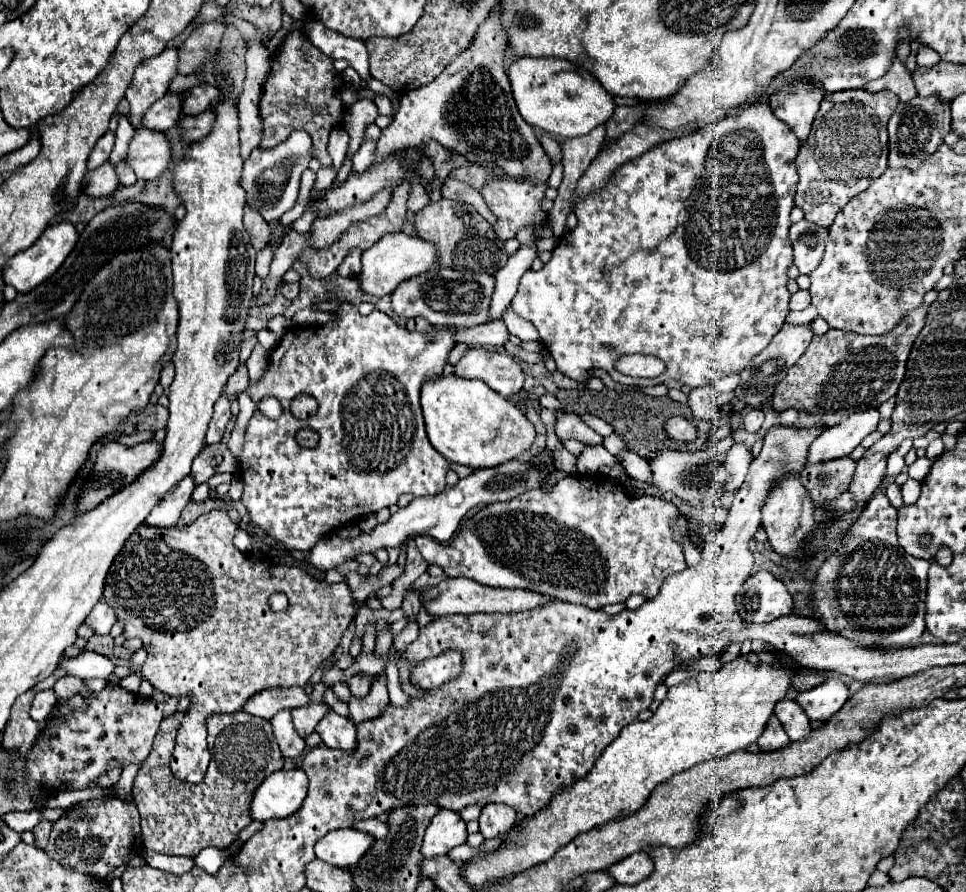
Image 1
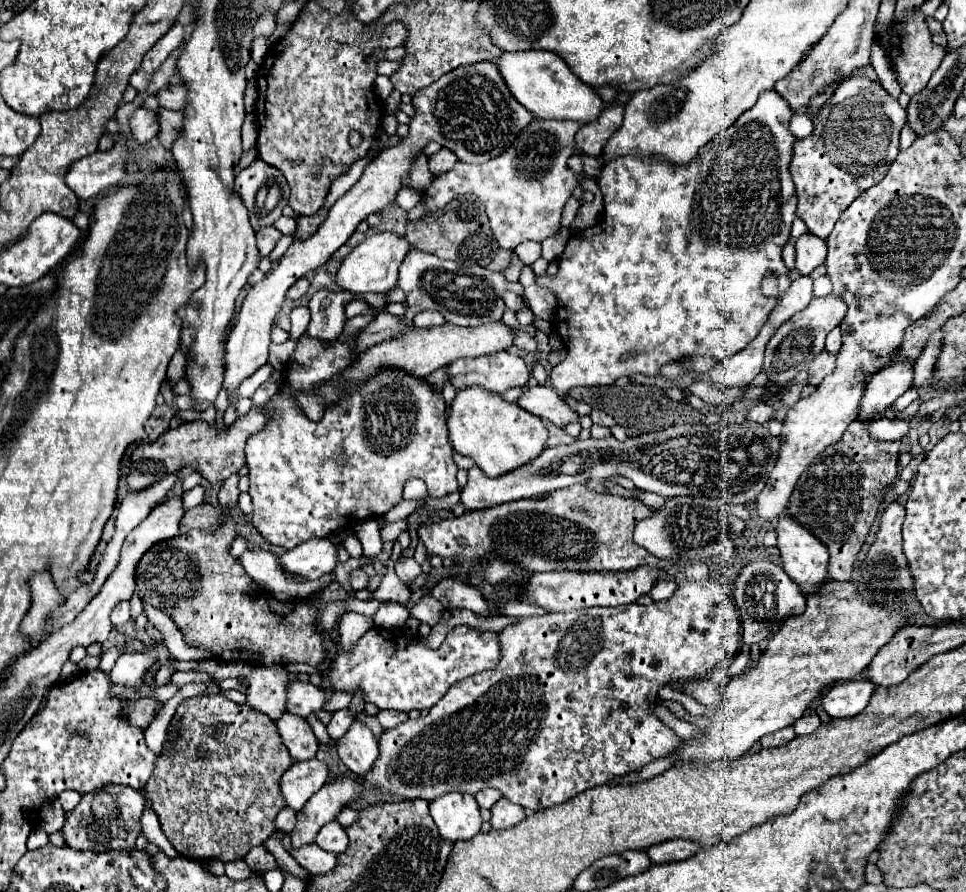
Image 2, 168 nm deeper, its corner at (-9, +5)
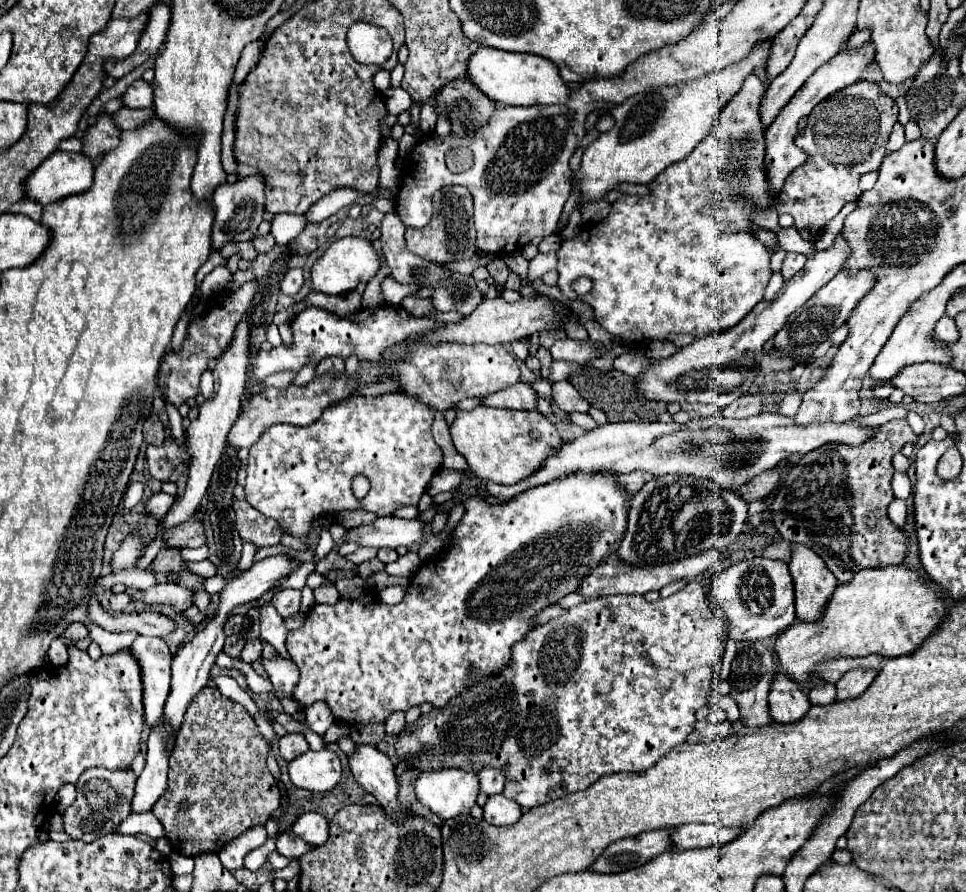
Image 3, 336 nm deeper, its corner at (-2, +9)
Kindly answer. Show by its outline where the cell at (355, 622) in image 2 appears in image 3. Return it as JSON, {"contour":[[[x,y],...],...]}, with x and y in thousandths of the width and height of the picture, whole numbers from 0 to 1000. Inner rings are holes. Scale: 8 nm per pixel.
{"contour":[[[337,652],[335,657],[325,661],[325,673],[329,677],[348,677],[348,675],[352,675],[352,666],[344,652]]]}

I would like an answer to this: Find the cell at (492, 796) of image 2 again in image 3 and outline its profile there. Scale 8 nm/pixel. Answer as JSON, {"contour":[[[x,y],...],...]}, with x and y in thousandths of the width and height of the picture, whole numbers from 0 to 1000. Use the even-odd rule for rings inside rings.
{"contour":[[[503,861],[495,868],[495,872],[497,872],[497,890],[509,892],[509,890],[518,890],[522,886],[522,868],[518,863]]]}

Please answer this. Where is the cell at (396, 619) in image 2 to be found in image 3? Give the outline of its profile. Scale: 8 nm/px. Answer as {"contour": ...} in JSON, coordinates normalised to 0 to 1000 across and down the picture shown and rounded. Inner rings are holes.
{"contour":[[[402,657],[400,661],[395,661],[395,664],[391,666],[391,673],[393,673],[395,677],[402,677],[402,679],[412,677],[416,670],[418,670],[418,661],[416,661],[414,657]]]}

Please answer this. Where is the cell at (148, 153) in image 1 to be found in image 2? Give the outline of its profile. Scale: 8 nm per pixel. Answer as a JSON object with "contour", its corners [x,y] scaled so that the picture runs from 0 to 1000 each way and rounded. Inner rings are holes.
{"contour":[[[119,159],[113,170],[98,170],[78,179],[67,193],[67,206],[82,224],[92,224],[111,215],[129,202],[129,182],[138,179],[136,170]]]}

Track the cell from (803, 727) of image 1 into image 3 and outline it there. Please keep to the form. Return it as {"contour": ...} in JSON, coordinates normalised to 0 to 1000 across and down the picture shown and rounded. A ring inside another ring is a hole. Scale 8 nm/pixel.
{"contour":[[[807,758],[797,771],[797,798],[799,805],[807,812],[820,812],[832,805],[832,800],[839,796],[839,785],[834,776],[820,762]]]}

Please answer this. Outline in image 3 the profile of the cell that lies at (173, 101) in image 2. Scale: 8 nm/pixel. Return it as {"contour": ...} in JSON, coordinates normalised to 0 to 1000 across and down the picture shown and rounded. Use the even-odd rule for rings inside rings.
{"contour":[[[141,90],[130,101],[126,112],[128,112],[128,119],[133,119],[133,121],[157,121],[157,114],[159,114],[157,94],[151,90]]]}

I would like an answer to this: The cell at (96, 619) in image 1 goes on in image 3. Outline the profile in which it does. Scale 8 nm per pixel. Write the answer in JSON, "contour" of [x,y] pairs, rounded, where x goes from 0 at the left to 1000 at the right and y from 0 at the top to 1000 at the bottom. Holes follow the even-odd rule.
{"contour":[[[116,666],[114,668],[114,686],[128,686],[133,677],[135,677],[133,666]]]}

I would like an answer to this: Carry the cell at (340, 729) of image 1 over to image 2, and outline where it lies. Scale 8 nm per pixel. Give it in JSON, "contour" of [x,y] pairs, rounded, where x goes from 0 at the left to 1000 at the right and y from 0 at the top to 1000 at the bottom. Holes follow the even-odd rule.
{"contour":[[[367,807],[363,818],[349,830],[349,843],[365,868],[378,870],[392,850],[392,834],[386,821],[376,809]]]}

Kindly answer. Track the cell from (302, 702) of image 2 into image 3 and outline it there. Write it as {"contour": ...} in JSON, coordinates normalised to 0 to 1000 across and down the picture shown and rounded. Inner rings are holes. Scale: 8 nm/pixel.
{"contour":[[[286,738],[286,740],[273,740],[273,749],[284,774],[290,776],[294,783],[302,783],[302,774],[311,762],[311,753],[306,744],[294,738]]]}

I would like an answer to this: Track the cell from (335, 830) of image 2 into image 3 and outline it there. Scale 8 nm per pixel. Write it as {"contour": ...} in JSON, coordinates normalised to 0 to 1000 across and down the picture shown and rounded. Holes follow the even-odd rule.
{"contour":[[[315,910],[304,924],[304,935],[317,942],[321,948],[335,948],[335,944],[342,939],[342,926],[331,910]]]}

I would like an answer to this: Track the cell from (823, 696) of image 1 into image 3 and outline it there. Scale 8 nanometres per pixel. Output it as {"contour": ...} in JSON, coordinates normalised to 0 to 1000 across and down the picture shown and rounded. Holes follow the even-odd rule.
{"contour":[[[886,749],[886,751],[876,753],[865,767],[865,774],[867,774],[865,785],[888,783],[905,765],[907,756],[909,756],[909,751],[894,751],[894,749]]]}

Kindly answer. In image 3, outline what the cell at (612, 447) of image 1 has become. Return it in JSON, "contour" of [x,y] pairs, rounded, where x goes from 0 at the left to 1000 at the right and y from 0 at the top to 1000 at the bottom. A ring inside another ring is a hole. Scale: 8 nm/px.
{"contour":[[[590,428],[573,430],[571,439],[573,439],[573,448],[576,448],[578,457],[584,462],[605,462],[607,464],[611,460],[609,451],[596,439],[596,435]]]}

